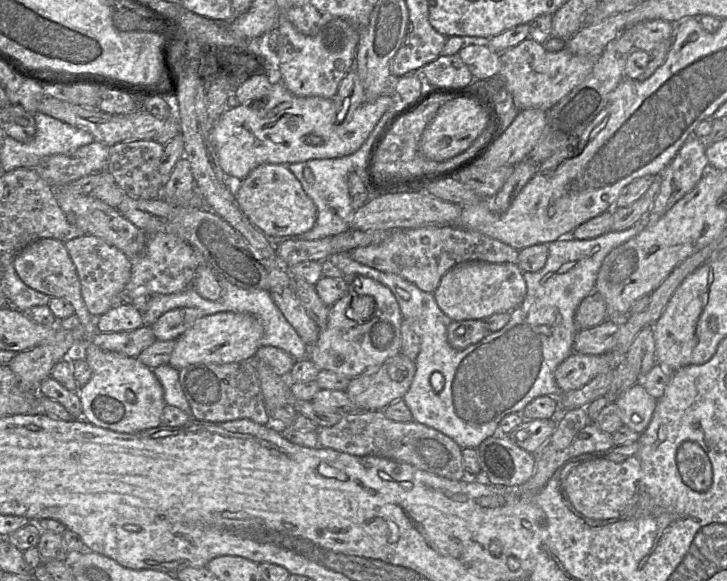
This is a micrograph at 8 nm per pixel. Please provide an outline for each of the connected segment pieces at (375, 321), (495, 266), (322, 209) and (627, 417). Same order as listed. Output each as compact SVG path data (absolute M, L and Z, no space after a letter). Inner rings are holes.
M362 275L345 276L345 294L329 307L329 316L324 328L320 328L317 341L307 344L307 358L319 370L329 370L341 376L356 378L376 369L401 349L401 323L403 316L392 291L378 281ZM369 295L375 300L375 310L367 321L355 321L346 315L353 297Z
M464 262L444 274L433 295L440 309L452 321L486 319L496 313L511 312L526 296L523 271L513 263Z
M393 82L389 91L386 93L391 95L392 106L382 116L366 141L356 152L340 158L312 159L304 162L282 164L295 175L301 183L303 190L316 205L317 217L314 226L309 231L299 236L269 237L270 242L274 246L287 239L317 240L328 236L338 235L351 228L351 221L354 217L356 205L349 194L348 175L353 171L356 171L360 176L364 175L364 166L374 138L391 115L407 104L403 102L399 94L393 89Z
M635 383L615 400L615 404L621 411L624 426L641 434L652 419L657 399L640 383Z

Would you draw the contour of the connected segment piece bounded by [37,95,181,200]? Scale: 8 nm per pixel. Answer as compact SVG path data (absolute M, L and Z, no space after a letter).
M45 95L39 101L37 110L91 133L95 141L110 147L106 169L128 196L140 200L162 197L164 183L159 172L159 163L164 153L164 145L181 134L181 126L172 115L167 119L158 119L141 106L130 114L109 114L98 107L70 104L51 95Z

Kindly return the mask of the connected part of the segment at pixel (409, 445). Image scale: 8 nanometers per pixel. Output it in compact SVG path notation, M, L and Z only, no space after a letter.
M383 410L361 411L342 415L338 423L318 430L319 445L355 456L374 455L409 463L421 470L451 480L468 476L463 466L462 448L449 436L416 422L397 422L387 418Z

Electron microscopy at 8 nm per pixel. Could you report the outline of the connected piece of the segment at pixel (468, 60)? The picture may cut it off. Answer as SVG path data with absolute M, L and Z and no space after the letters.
M464 46L458 56L468 66L474 80L486 80L500 74L500 54L488 46Z

